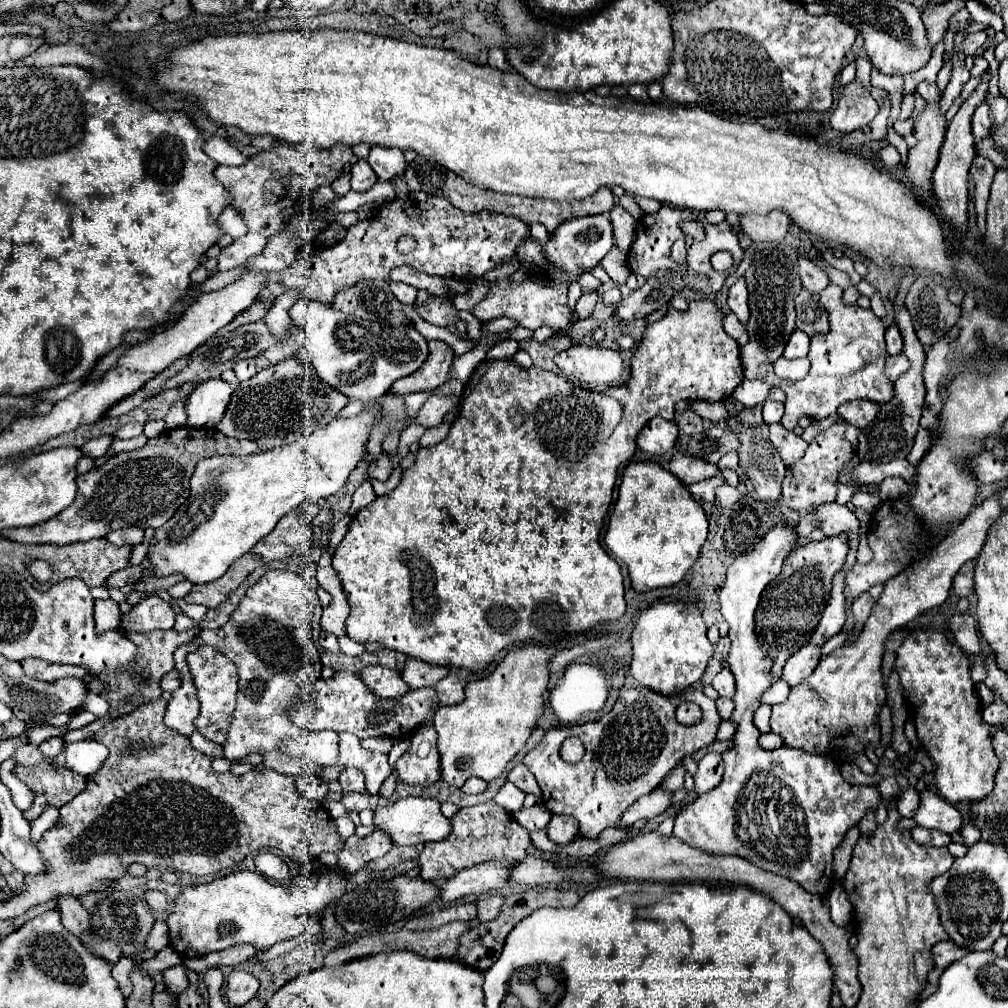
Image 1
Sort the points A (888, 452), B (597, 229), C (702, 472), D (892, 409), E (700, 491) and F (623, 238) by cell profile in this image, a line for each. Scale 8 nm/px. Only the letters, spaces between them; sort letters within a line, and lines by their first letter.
A D
B
C
E
F

